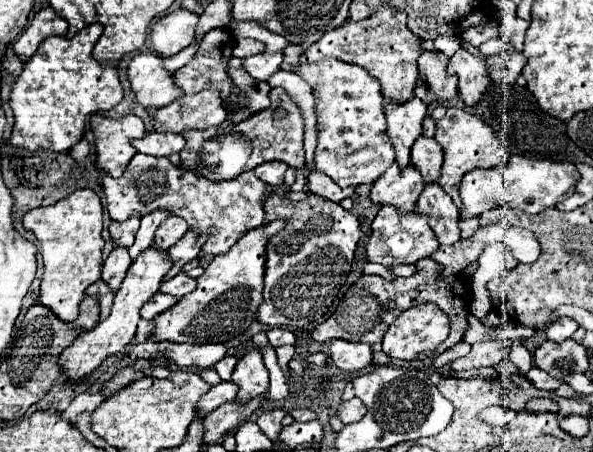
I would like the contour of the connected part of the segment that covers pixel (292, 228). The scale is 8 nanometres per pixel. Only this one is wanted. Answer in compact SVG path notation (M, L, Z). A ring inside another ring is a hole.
M271 192L265 196L263 210L265 224L285 220L285 228L267 242L263 304L257 308L257 320L295 332L319 322L337 298L339 288L351 272L353 252L361 238L359 220L339 204L329 204L313 194L307 194L301 202L293 202Z

